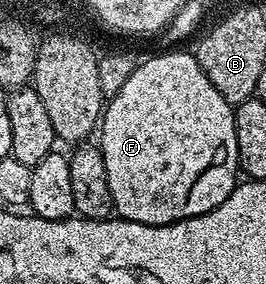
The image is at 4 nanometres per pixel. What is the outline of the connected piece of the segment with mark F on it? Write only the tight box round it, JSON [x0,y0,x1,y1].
[100,53,240,225]

